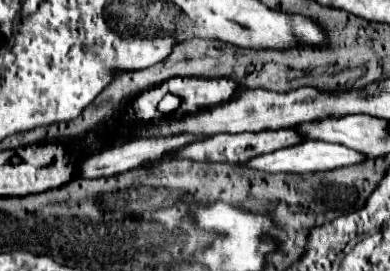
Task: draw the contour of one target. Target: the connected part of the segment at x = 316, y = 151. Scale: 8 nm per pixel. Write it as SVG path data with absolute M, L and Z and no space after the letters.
M304 141L250 159L246 165L268 173L314 173L362 163L366 155L336 143Z

